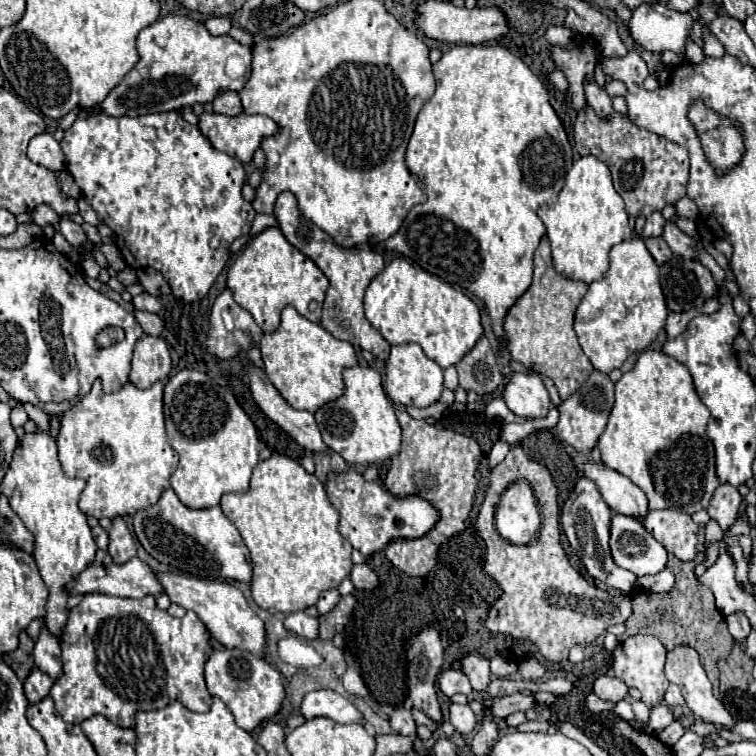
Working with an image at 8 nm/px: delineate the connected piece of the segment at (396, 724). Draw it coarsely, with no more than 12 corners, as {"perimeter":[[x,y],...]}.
{"perimeter":[[401,707],[391,715],[391,727],[399,735],[415,735],[411,711]]}

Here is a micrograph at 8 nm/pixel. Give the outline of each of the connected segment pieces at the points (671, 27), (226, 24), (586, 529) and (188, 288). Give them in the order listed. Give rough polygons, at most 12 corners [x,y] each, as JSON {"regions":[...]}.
{"regions":[[[641,3],[631,37],[643,49],[685,51],[703,45],[701,25],[661,3]],[[209,17],[211,35],[225,35],[231,29],[229,17]],[[579,479],[561,527],[585,571],[631,595],[637,575],[609,549],[613,511],[589,479]],[[177,111],[77,119],[67,171],[133,269],[199,301],[245,169]]]}

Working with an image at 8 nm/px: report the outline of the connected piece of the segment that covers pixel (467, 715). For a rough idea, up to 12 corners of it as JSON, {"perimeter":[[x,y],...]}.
{"perimeter":[[453,703],[449,721],[457,733],[471,733],[477,717],[469,705]]}

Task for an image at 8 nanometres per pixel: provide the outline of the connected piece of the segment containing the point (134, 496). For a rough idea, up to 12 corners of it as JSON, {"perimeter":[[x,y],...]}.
{"perimeter":[[163,383],[91,393],[59,461],[97,519],[155,505],[179,463]]}

